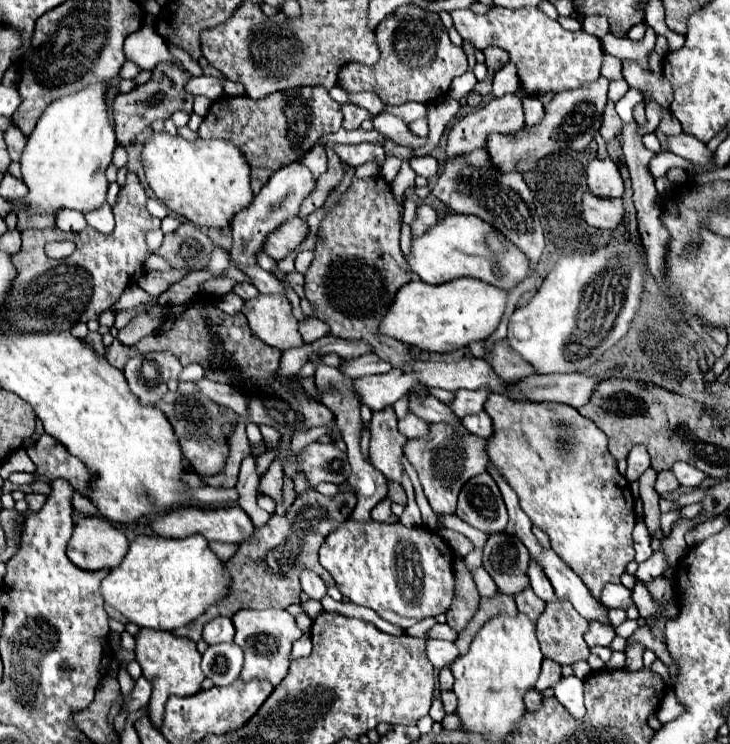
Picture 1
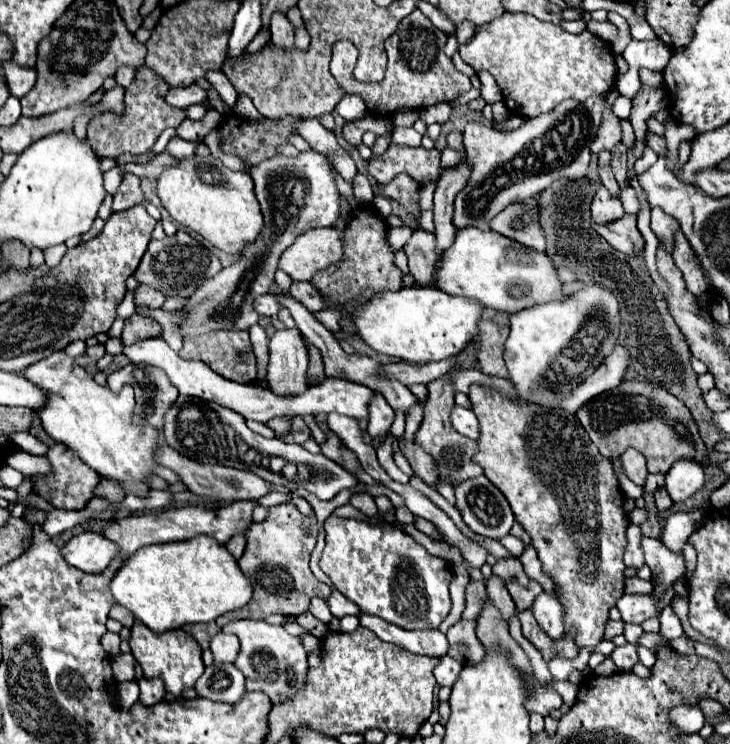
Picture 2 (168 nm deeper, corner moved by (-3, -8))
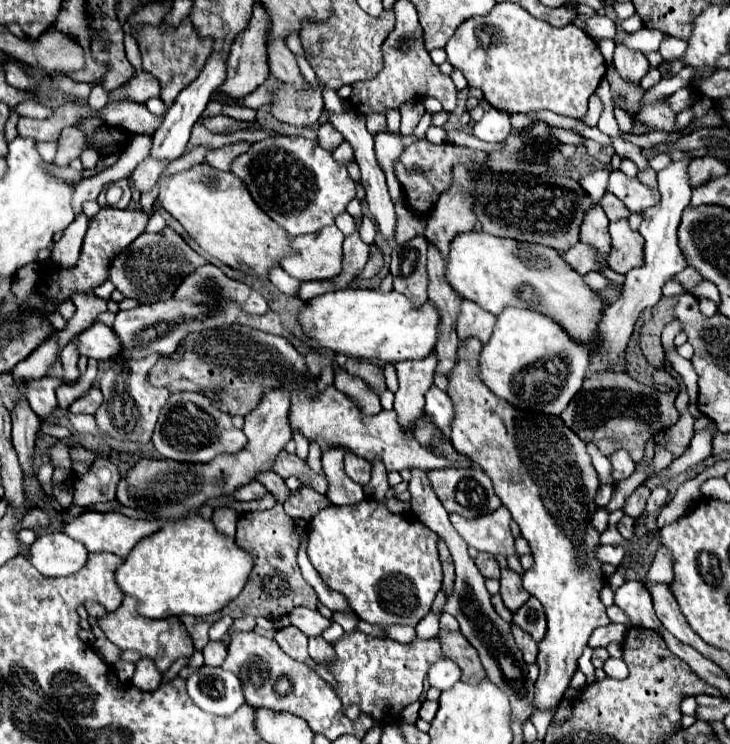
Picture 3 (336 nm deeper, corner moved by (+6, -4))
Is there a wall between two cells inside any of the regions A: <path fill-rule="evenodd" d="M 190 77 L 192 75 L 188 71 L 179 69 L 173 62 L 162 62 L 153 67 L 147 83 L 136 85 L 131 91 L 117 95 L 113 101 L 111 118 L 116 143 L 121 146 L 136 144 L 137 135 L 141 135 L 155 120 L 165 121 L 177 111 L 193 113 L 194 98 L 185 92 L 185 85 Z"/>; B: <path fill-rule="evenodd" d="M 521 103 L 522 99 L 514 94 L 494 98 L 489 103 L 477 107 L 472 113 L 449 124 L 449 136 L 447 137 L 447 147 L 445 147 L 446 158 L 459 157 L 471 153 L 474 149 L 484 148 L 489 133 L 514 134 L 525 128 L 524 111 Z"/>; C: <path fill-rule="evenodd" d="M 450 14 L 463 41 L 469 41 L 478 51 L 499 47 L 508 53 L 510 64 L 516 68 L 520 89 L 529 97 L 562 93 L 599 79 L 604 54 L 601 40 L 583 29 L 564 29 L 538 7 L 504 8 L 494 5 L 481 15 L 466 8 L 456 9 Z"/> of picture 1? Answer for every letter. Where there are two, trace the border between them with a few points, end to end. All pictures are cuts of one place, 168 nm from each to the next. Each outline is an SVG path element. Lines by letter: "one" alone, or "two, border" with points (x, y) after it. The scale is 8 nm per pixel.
A: one
B: one
C: one

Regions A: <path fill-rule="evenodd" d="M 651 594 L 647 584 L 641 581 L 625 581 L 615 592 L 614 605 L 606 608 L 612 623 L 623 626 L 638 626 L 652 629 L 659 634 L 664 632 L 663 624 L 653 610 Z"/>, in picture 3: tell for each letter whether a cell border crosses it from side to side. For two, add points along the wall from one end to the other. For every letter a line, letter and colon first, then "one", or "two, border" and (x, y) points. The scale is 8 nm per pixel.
A: two, border (614, 604), (629, 618), (632, 625)

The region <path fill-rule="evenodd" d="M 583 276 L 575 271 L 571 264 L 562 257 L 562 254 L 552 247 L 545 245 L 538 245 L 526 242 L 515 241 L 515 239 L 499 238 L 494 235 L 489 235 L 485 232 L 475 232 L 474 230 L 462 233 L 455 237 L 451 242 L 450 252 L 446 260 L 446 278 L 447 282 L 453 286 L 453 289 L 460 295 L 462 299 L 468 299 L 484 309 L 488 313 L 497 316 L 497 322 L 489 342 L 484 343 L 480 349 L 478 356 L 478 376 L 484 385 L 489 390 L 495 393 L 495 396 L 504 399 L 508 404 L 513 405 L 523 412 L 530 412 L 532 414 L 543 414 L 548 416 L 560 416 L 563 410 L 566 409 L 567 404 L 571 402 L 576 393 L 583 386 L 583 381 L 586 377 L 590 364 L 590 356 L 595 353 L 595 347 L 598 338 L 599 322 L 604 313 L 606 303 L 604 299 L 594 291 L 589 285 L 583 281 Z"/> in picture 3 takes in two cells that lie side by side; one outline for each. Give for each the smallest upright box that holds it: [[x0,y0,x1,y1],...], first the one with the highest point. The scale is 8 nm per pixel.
[[446,230,606,355],[478,307,590,416]]

